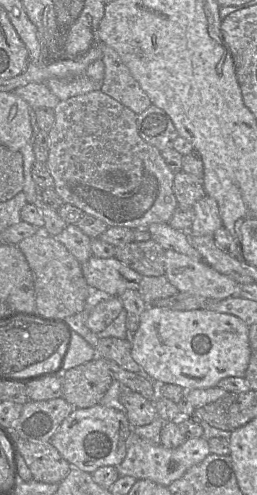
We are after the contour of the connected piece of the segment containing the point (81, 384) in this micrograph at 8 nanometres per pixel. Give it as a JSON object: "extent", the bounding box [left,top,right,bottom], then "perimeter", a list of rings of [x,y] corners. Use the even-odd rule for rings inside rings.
{"extent":[62,357,113,408],"perimeter":[[[102,357],[64,370],[62,378],[62,397],[73,408],[88,408],[100,404],[110,387],[113,376]]]}

